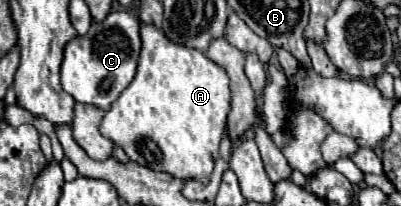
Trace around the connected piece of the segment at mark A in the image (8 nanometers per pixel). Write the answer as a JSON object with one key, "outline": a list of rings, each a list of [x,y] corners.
{"outline":[[[141,23],[139,35],[141,35],[141,53],[135,79],[119,95],[119,99],[111,103],[111,109],[105,113],[99,127],[101,135],[119,145],[131,161],[143,167],[165,171],[179,179],[195,177],[205,183],[213,171],[215,159],[219,157],[219,143],[227,123],[229,99],[231,99],[229,77],[223,71],[223,67],[207,59],[199,49],[171,43],[171,39],[167,39],[163,31],[153,23]]]}

